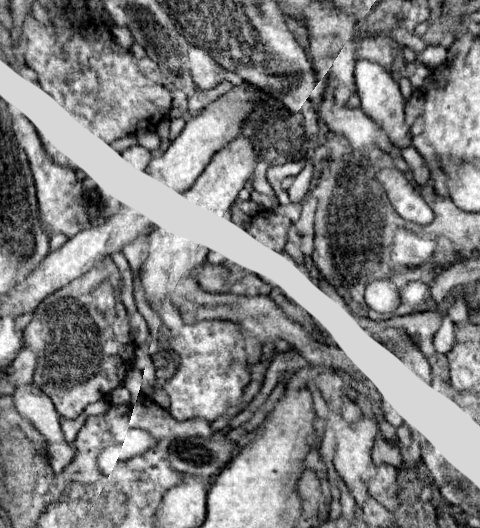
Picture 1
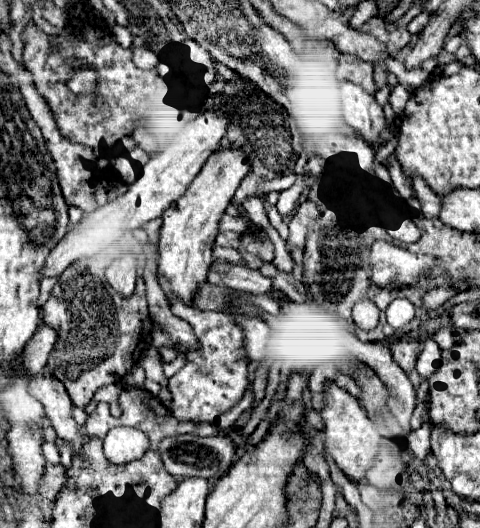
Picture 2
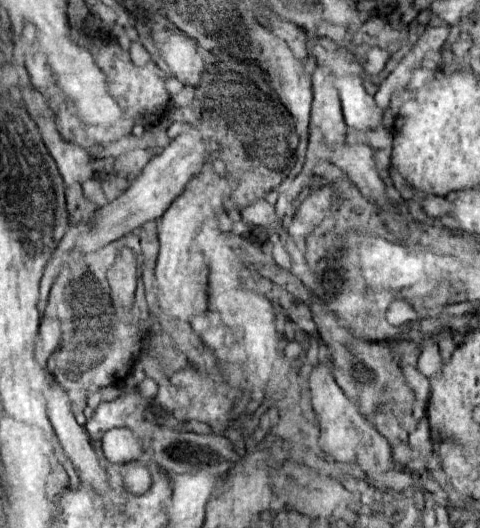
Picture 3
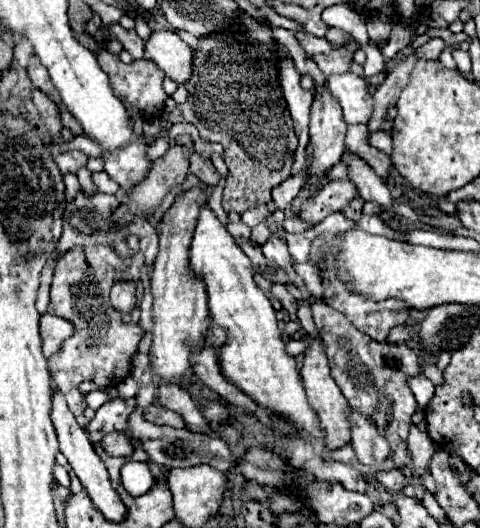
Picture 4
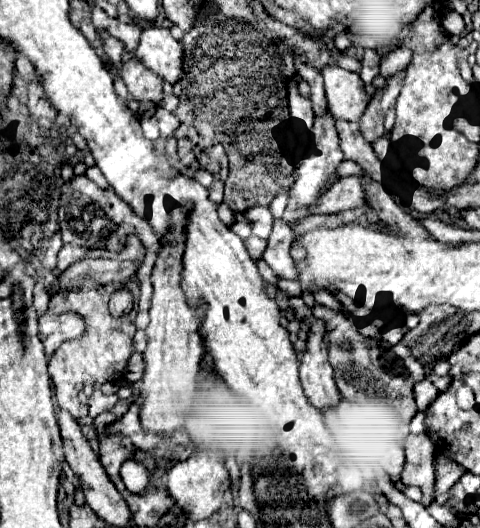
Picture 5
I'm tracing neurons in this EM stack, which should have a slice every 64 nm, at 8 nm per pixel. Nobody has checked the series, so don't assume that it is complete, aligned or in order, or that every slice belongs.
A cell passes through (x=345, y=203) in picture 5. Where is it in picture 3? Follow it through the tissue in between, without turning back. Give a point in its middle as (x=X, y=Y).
(x=311, y=214)

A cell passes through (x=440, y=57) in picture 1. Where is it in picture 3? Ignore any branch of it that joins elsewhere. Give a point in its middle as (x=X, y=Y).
(x=377, y=60)

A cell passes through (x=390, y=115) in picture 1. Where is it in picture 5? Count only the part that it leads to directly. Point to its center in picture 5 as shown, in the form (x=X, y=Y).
(x=347, y=101)

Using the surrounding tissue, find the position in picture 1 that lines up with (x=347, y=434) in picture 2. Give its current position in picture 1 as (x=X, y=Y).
(x=343, y=436)

